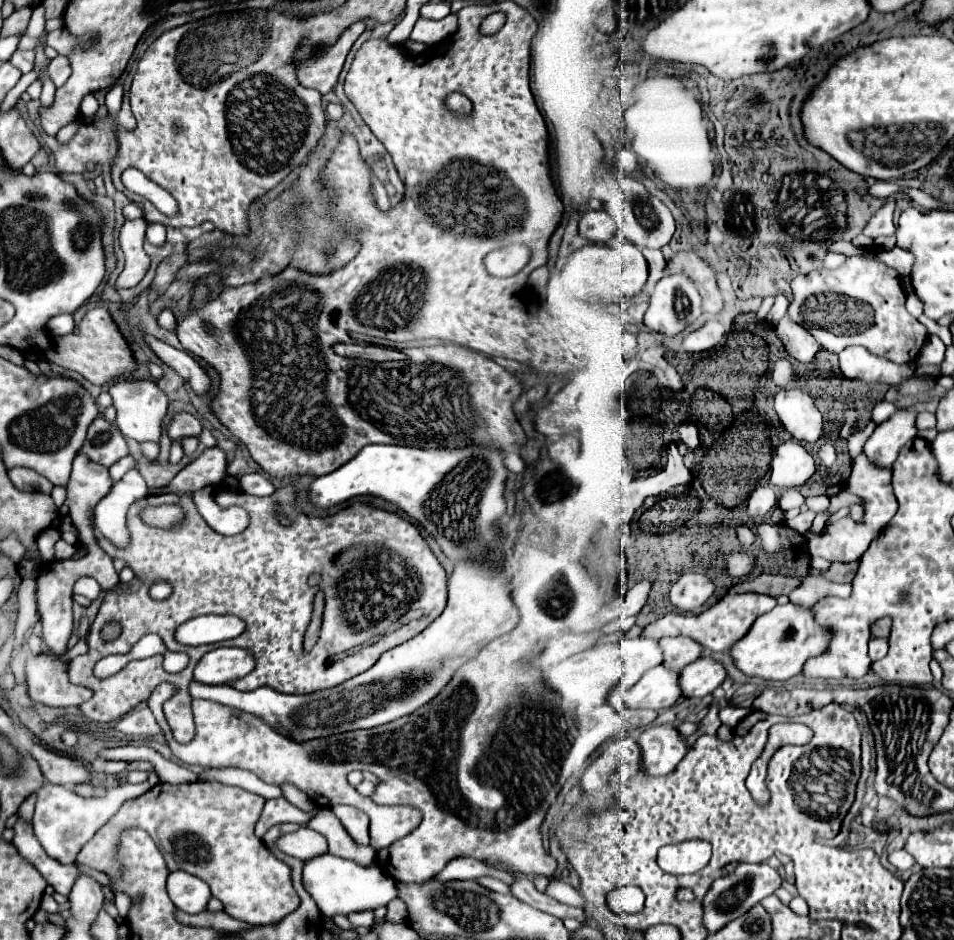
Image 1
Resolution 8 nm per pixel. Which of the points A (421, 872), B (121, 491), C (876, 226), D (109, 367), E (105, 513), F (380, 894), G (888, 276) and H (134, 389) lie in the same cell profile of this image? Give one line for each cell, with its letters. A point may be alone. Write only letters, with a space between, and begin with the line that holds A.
A
B E
C
D
F
G
H

